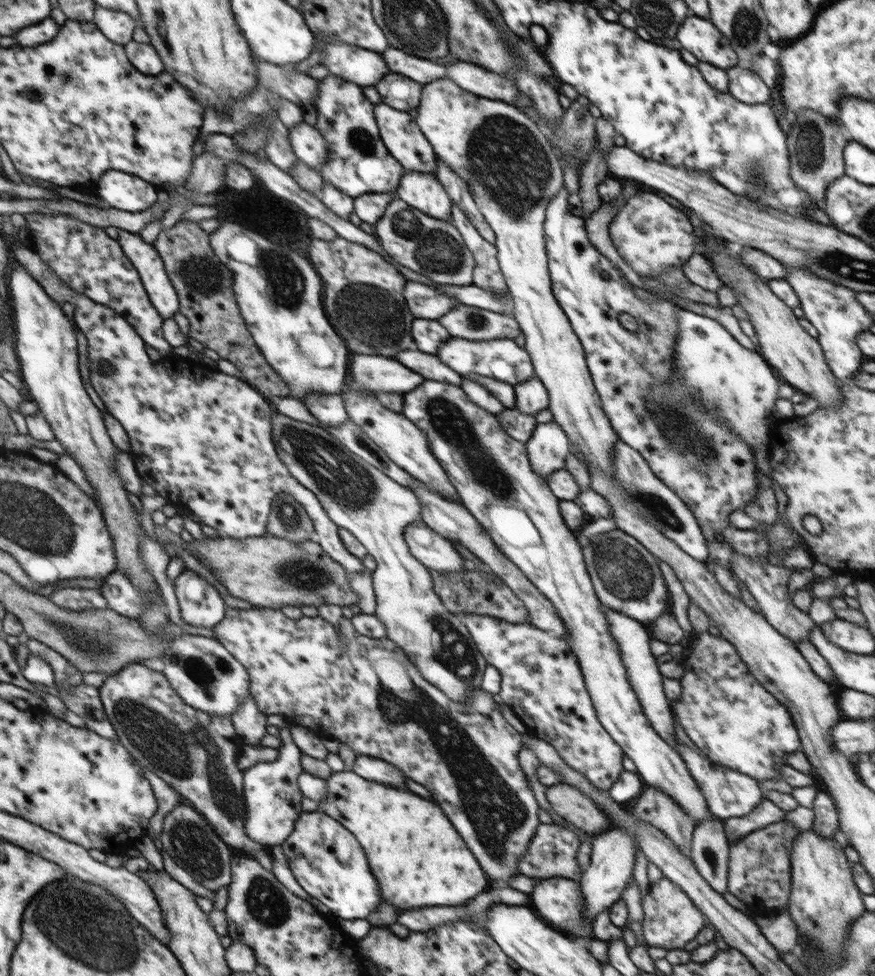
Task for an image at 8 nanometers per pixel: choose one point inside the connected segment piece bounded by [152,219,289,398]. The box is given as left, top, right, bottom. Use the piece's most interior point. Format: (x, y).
(206, 285)

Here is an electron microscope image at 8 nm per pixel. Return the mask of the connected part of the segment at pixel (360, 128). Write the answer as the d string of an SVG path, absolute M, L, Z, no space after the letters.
M329 75L318 81L318 93L313 106L318 114L315 128L322 133L329 151L327 162L318 168L323 180L350 195L353 200L372 192L396 194L406 170L383 144L373 114L374 105L364 96L362 87L340 76Z

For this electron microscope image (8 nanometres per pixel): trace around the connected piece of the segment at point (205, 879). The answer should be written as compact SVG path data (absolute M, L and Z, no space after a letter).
M181 802L164 817L159 838L163 849L194 877L199 886L216 893L222 886L232 882L232 848L221 839L210 822L188 802Z

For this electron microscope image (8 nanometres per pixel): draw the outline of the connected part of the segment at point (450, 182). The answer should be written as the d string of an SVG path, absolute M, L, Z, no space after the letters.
M437 158L437 166L435 167L437 168L436 178L445 188L451 202L454 203L454 205L458 205L458 207L462 209L462 212L466 214L472 226L474 226L487 241L490 241L494 245L496 242L495 232L476 207L468 184L449 166L446 166L446 164L441 161L441 158Z

